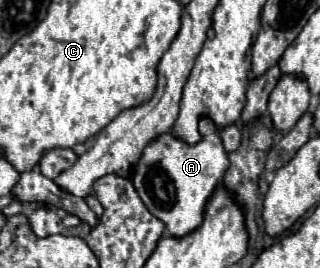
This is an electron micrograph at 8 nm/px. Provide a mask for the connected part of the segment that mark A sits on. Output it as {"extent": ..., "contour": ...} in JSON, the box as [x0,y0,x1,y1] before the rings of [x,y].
{"extent":[133,119,229,239],"contour":[[[201,119],[199,131],[203,133],[203,139],[197,145],[187,145],[175,139],[171,133],[157,137],[143,149],[139,165],[133,173],[133,185],[149,213],[163,221],[167,233],[177,239],[201,227],[207,201],[223,183],[229,169],[227,153],[215,125],[211,125],[207,119]]]}

